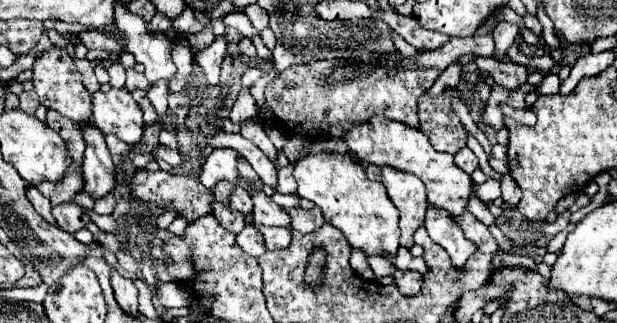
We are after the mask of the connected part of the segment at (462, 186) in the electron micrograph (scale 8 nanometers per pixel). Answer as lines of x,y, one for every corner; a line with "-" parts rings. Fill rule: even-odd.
372,117
362,127
350,129
344,135
344,141
366,163
390,165
394,169
414,173
426,185
428,201
432,205
444,207
452,215
464,215
468,211
466,203
474,193
472,177
454,163
454,157
450,153
438,153
436,149
432,149
428,137
420,129
412,129
408,125
384,117

